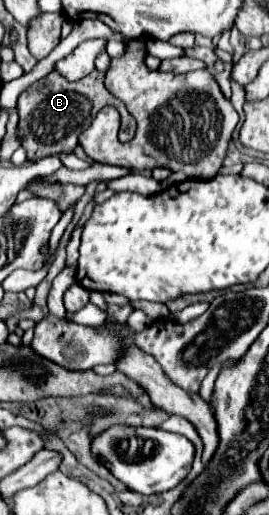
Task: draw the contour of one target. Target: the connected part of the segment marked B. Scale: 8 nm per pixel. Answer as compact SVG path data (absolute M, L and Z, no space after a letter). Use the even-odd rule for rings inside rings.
M97 69L75 83L67 81L57 71L51 71L47 77L35 81L19 95L19 123L25 123L23 147L27 149L27 155L31 161L37 161L41 157L55 155L55 153L71 153L77 145L77 137L85 129L85 117L89 125L91 119L97 115L97 111L105 105L113 105L119 109L122 121L118 133L119 141L127 143L133 139L137 123L125 109L125 105L105 89L103 79L105 75Z

